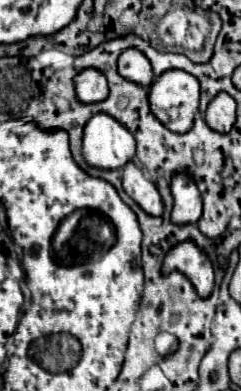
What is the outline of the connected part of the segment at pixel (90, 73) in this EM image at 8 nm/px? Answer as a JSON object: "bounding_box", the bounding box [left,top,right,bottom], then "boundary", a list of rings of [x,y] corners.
{"bounding_box":[77,68,109,104],"boundary":[[[85,68],[77,74],[77,100],[83,104],[93,104],[93,102],[103,102],[109,96],[107,80],[105,76],[95,70],[95,68]]]}

